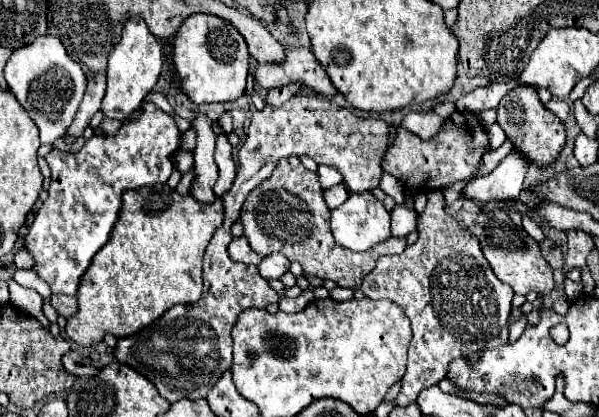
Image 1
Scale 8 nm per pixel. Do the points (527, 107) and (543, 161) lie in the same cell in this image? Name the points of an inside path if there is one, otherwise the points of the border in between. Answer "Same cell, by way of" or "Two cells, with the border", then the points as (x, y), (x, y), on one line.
Same cell, by way of (543, 140)

